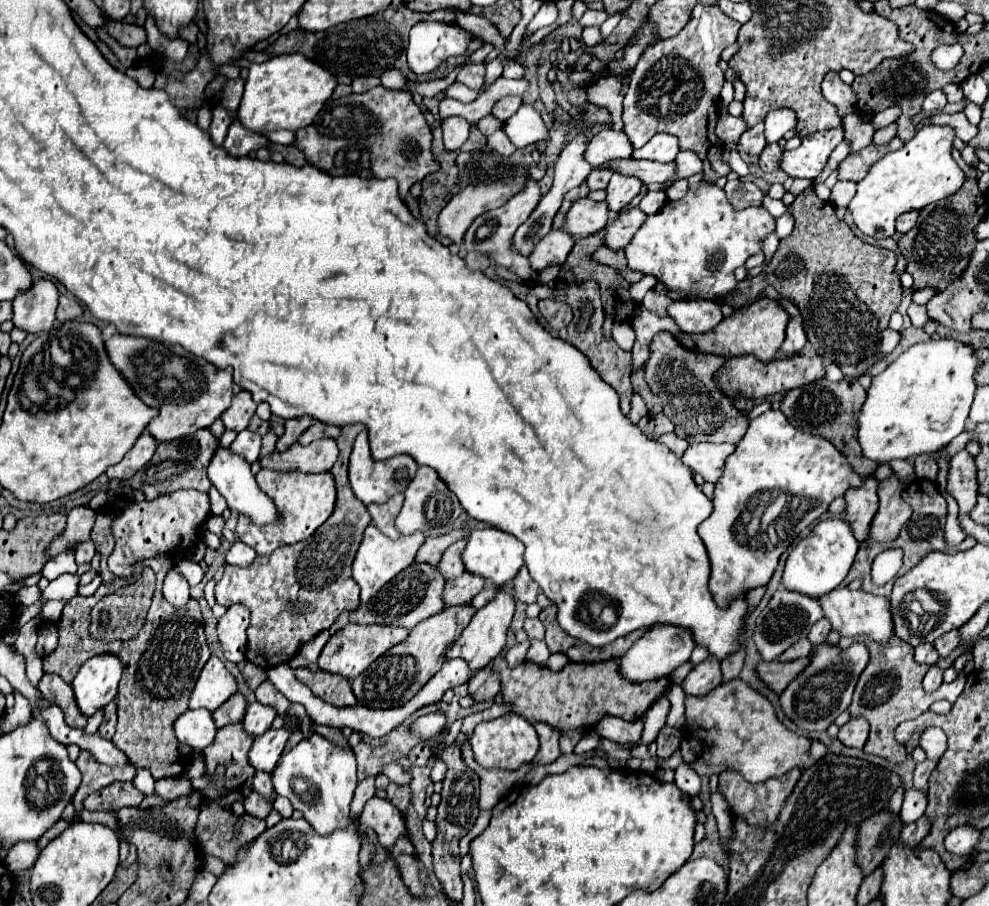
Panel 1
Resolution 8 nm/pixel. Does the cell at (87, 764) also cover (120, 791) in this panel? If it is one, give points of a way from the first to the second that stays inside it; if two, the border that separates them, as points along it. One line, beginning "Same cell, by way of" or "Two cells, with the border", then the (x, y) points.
Two cells, with the border (85, 809), (83, 800), (89, 794), (94, 794), (115, 782), (132, 782)

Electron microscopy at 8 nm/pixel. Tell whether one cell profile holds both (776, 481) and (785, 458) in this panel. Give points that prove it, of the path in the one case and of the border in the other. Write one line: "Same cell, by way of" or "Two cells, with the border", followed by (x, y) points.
Same cell, by way of (779, 470)

